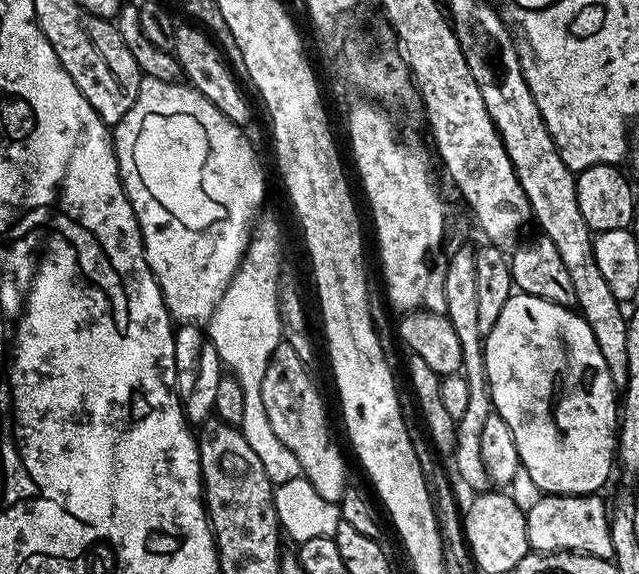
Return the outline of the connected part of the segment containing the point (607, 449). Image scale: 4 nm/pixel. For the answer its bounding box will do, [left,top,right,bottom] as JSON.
[484,294,620,496]

